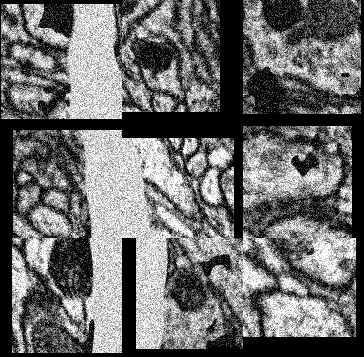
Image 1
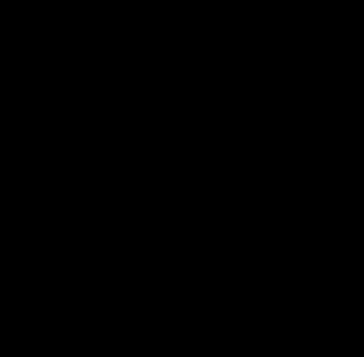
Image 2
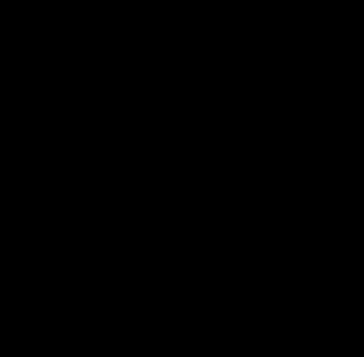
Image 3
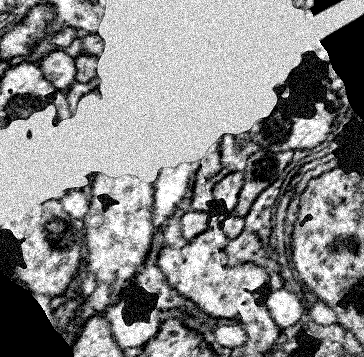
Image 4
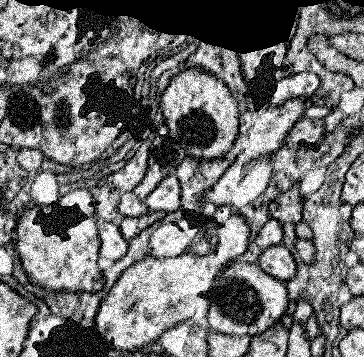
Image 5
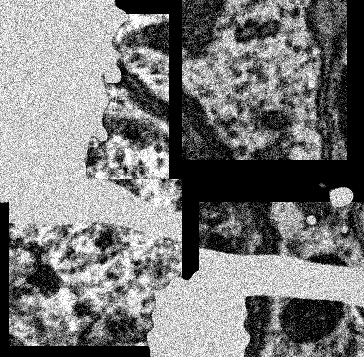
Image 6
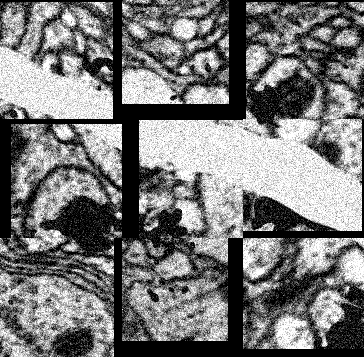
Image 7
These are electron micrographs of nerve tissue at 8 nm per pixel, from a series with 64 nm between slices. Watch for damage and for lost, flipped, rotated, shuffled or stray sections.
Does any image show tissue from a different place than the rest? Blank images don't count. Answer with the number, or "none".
6

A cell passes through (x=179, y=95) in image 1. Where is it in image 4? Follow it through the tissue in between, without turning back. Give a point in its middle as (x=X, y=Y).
(x=261, y=169)

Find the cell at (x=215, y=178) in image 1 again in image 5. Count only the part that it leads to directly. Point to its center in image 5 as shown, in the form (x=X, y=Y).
(x=113, y=246)

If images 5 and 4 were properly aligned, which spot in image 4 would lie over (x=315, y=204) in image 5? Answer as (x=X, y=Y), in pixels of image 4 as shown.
(x=93, y=11)

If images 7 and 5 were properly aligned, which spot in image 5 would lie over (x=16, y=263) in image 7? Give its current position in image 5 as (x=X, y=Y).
(x=150, y=83)

